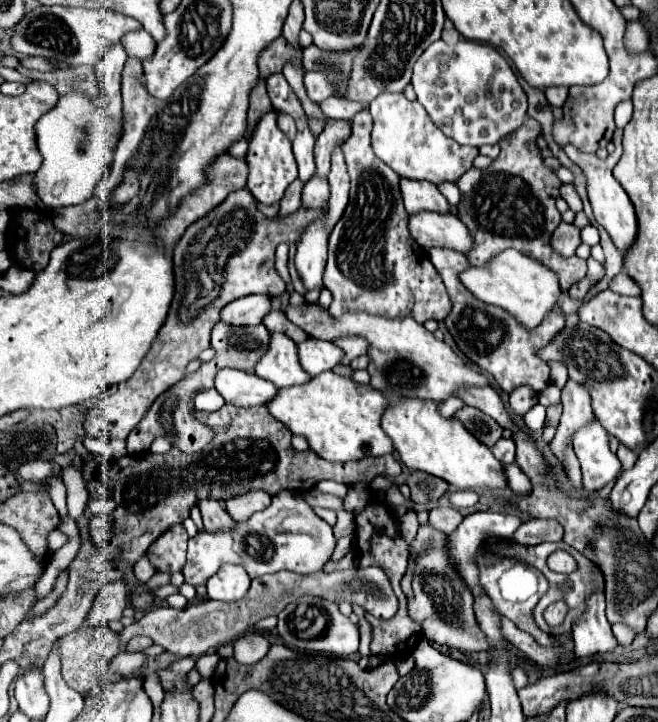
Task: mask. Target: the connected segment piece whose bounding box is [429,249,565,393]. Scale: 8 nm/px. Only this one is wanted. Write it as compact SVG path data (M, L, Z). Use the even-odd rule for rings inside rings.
M429 249L429 259L435 265L435 269L441 273L453 303L453 311L445 319L445 325L453 335L457 347L483 371L491 373L505 393L511 393L519 385L529 385L535 391L543 391L549 385L549 367L537 357L537 351L545 347L545 343L549 343L549 339L553 339L557 331L565 327L563 315L551 311L537 329L527 331L507 311L485 305L483 301L475 299L465 289L465 285L461 285L459 273L469 269L469 261L465 259L465 255L451 249Z

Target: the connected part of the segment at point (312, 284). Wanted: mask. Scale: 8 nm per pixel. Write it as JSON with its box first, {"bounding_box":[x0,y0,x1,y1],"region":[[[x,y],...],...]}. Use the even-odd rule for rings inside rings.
{"bounding_box":[295,215,329,291],"region":[[[325,215],[307,227],[301,241],[297,243],[295,267],[307,291],[323,289],[323,271],[327,263],[327,237],[329,227],[325,227]]]}

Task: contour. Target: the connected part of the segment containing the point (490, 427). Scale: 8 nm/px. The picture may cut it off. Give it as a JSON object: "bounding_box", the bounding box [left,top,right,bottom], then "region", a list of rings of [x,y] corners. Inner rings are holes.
{"bounding_box":[453,407,503,447],"region":[[[463,407],[461,411],[457,411],[455,415],[453,415],[457,421],[461,421],[469,431],[471,431],[471,435],[473,437],[477,437],[483,445],[487,445],[487,447],[493,447],[495,443],[497,443],[497,439],[501,439],[501,433],[503,433],[503,429],[497,425],[497,423],[493,423],[493,419],[489,417],[489,415],[485,415],[485,413],[481,413],[479,409],[475,409],[475,407]]]}

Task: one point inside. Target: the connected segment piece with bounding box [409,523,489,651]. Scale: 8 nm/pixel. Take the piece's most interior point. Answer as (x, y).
(442, 604)

